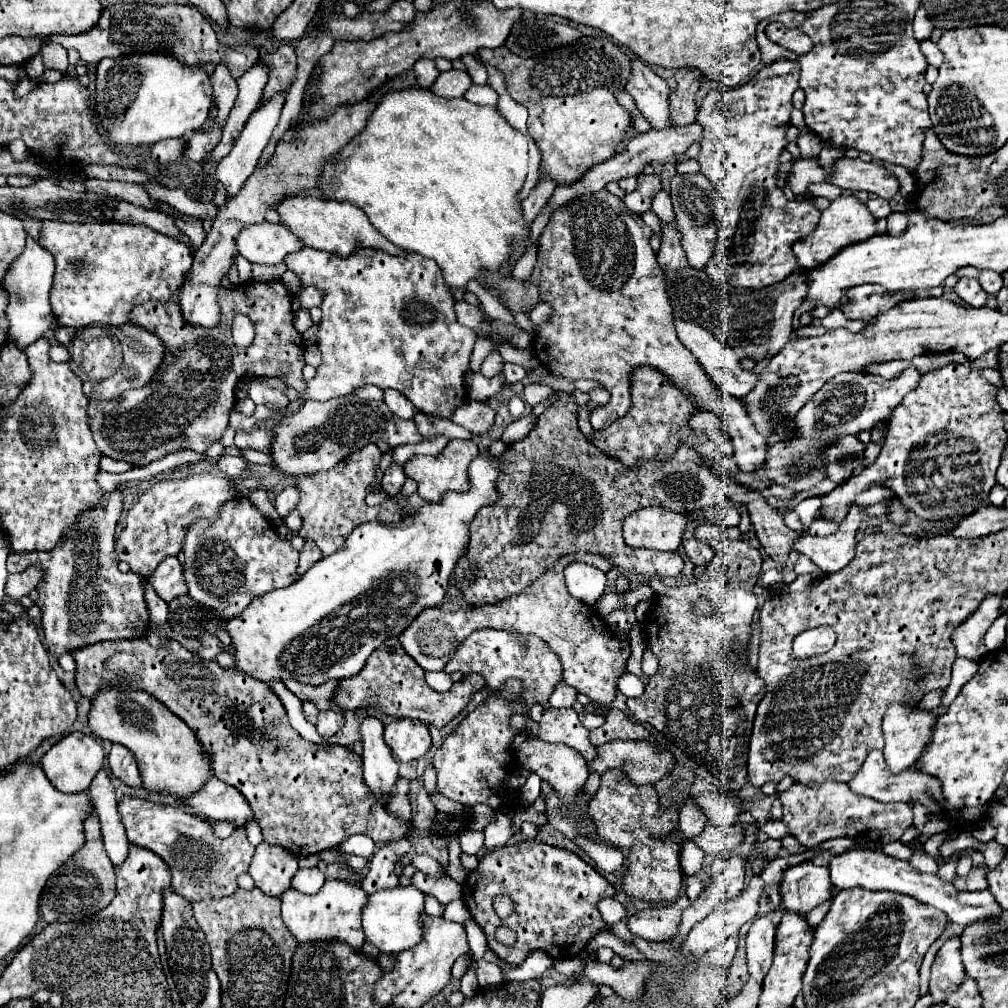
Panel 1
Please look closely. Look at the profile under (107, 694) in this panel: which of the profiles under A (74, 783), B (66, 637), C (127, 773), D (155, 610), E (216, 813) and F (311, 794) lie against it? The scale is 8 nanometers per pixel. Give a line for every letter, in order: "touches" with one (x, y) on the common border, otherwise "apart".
A: touches (95, 737)
B: apart
C: touches (134, 758)
D: apart
E: touches (197, 790)
F: touches (166, 708)

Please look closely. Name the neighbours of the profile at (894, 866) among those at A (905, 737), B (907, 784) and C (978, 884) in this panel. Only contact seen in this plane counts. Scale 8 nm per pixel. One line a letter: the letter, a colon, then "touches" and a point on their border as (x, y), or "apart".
A: apart
B: apart
C: touches (967, 891)

